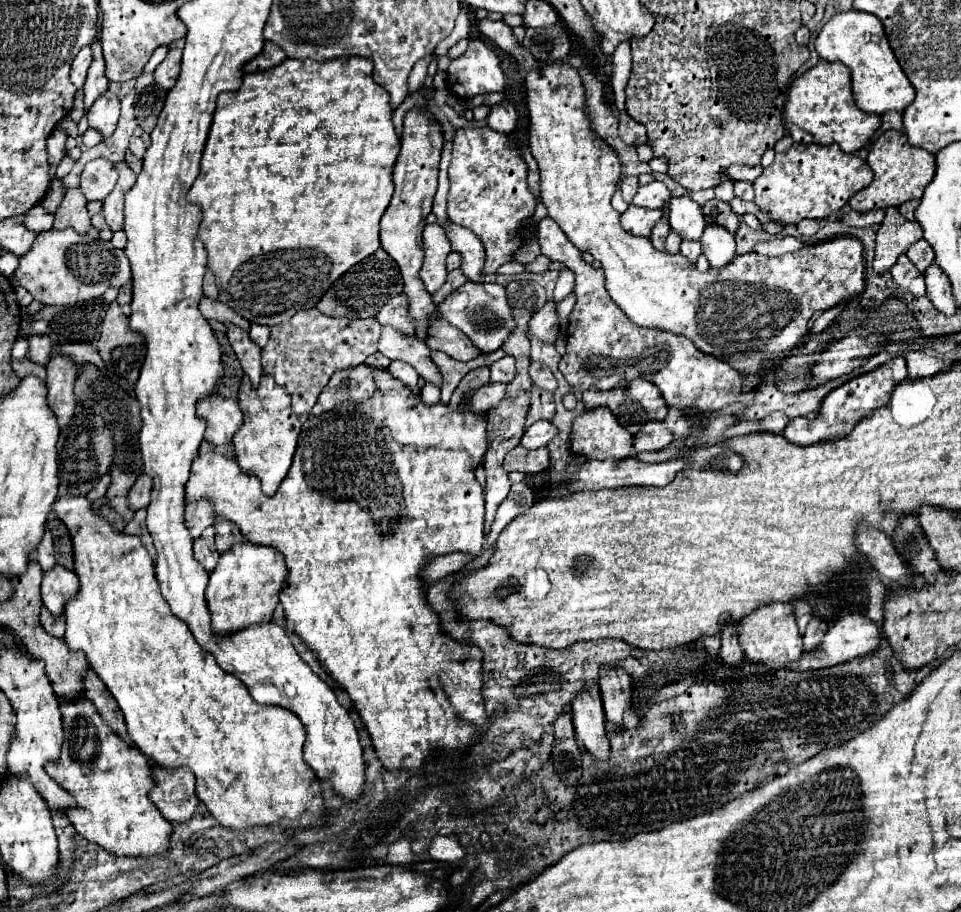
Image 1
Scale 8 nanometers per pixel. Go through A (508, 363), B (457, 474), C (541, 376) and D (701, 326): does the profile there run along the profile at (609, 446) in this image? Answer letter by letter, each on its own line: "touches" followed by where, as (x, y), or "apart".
A: apart
B: apart
C: apart
D: apart

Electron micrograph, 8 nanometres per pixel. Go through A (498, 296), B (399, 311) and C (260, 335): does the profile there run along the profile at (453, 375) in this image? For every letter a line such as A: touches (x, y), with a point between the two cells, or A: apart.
A: touches (491, 351)
B: apart
C: apart

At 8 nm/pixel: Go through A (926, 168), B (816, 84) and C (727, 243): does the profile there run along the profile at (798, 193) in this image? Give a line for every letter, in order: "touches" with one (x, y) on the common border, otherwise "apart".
A: touches (863, 187)
B: touches (827, 145)
C: apart

